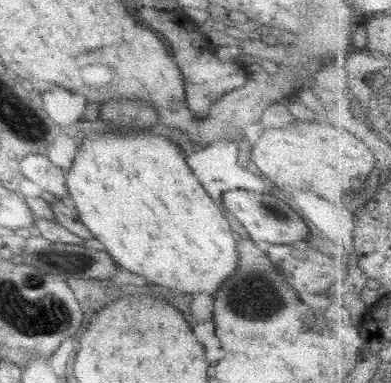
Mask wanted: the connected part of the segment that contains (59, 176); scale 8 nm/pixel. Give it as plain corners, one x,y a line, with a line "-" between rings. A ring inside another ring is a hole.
28,154
20,159
20,172
56,198
66,198
65,171
56,168
46,155

